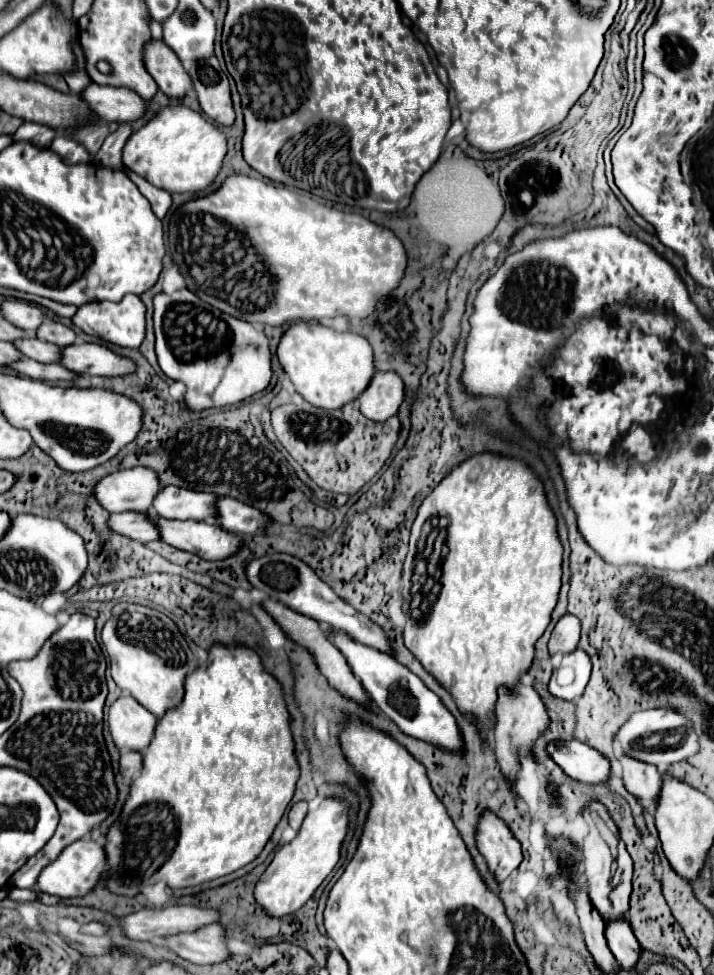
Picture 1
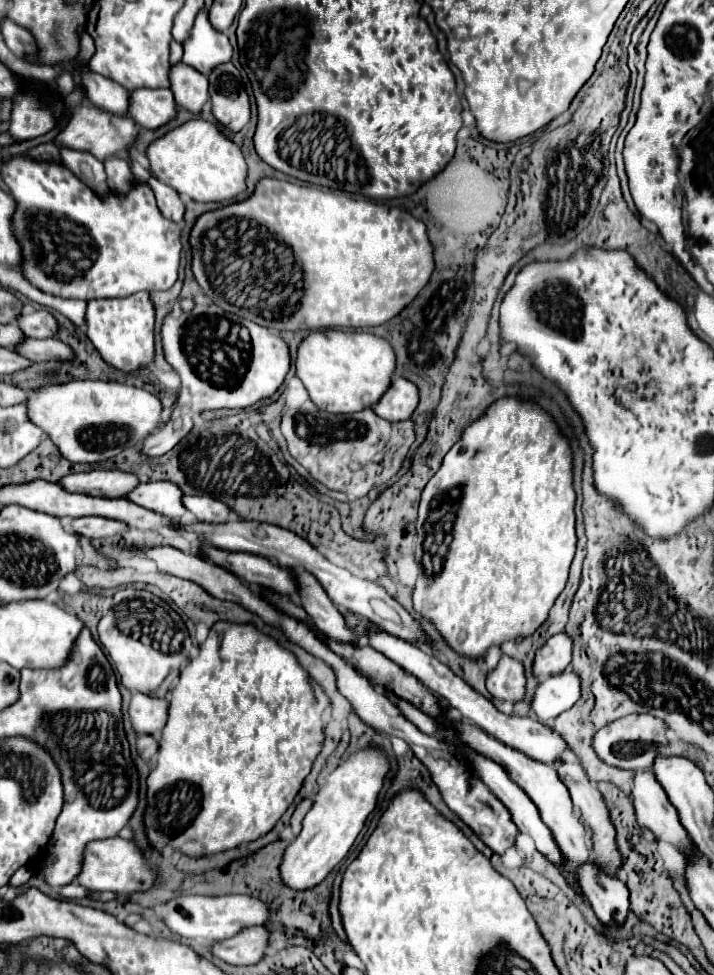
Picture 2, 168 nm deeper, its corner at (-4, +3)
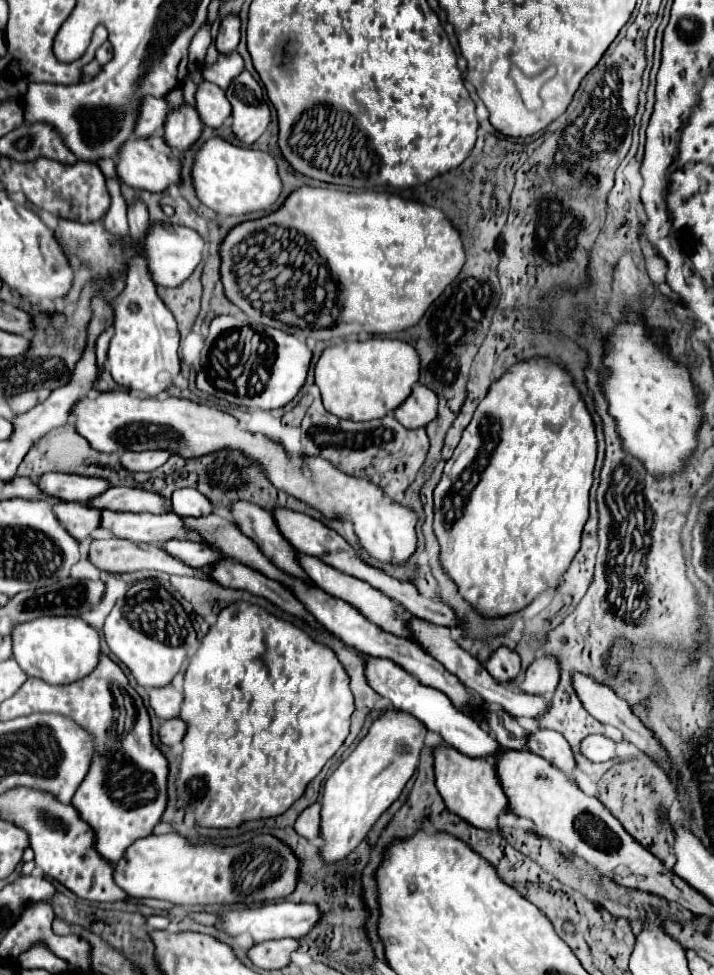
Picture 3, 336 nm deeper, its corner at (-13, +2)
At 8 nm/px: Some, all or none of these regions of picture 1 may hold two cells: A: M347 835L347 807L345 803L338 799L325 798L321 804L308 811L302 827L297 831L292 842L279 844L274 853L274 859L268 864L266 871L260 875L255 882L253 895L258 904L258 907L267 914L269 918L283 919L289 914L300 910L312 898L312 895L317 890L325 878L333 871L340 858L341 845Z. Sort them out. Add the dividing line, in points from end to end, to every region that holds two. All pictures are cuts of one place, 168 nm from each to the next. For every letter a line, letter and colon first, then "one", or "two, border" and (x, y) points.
A: one

